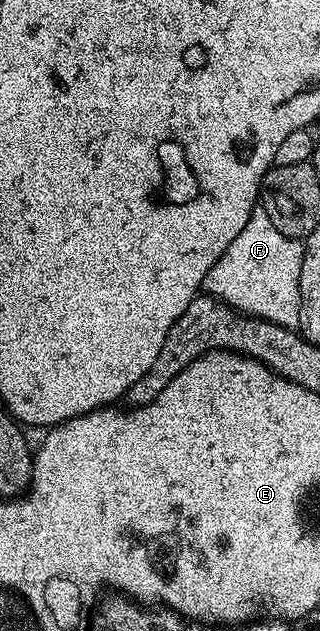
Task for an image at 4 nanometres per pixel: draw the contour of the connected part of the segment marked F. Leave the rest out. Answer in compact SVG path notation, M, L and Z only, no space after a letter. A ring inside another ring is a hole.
M257 205L242 233L230 241L226 253L210 265L203 290L213 299L221 299L228 307L257 321L273 323L289 329L299 328L298 277L302 277L303 242L286 237L274 229L274 221L266 217L263 207Z

